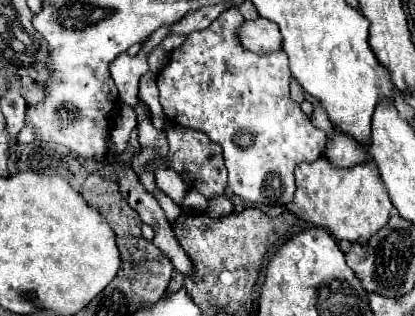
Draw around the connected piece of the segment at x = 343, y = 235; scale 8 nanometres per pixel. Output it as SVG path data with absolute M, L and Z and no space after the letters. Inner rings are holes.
M326 157L314 163L300 163L294 171L296 193L286 205L290 213L298 219L326 229L334 239L348 239L350 243L366 245L372 235L376 235L390 219L392 201L380 181L378 167L374 163L354 165L350 169L332 167Z

